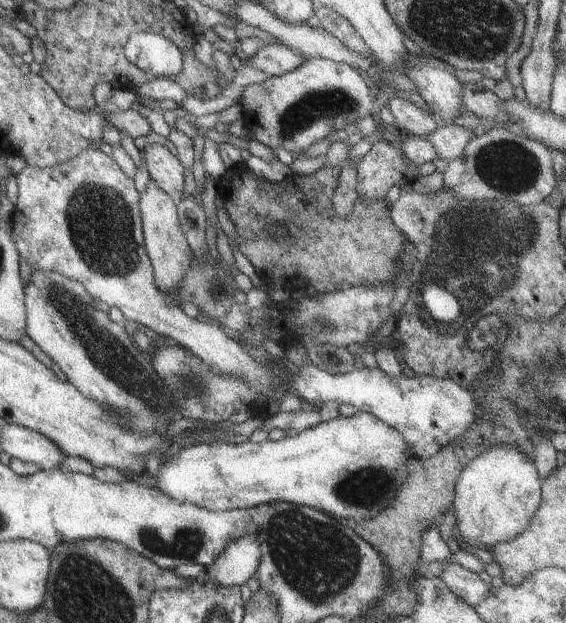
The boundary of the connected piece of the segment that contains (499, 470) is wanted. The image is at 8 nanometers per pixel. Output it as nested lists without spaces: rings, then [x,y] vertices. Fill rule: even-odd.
[[[496,445],[474,457],[457,479],[451,505],[455,527],[462,541],[471,549],[488,550],[492,545],[510,541],[532,521],[541,502],[543,479],[534,462],[520,447]]]

